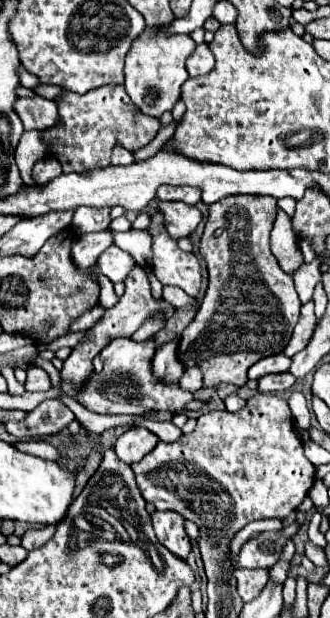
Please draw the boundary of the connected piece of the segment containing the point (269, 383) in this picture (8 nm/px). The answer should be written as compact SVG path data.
M287 371L287 373L271 373L267 377L261 377L259 379L259 391L267 393L267 391L287 391L291 389L291 385L295 383L295 377Z

